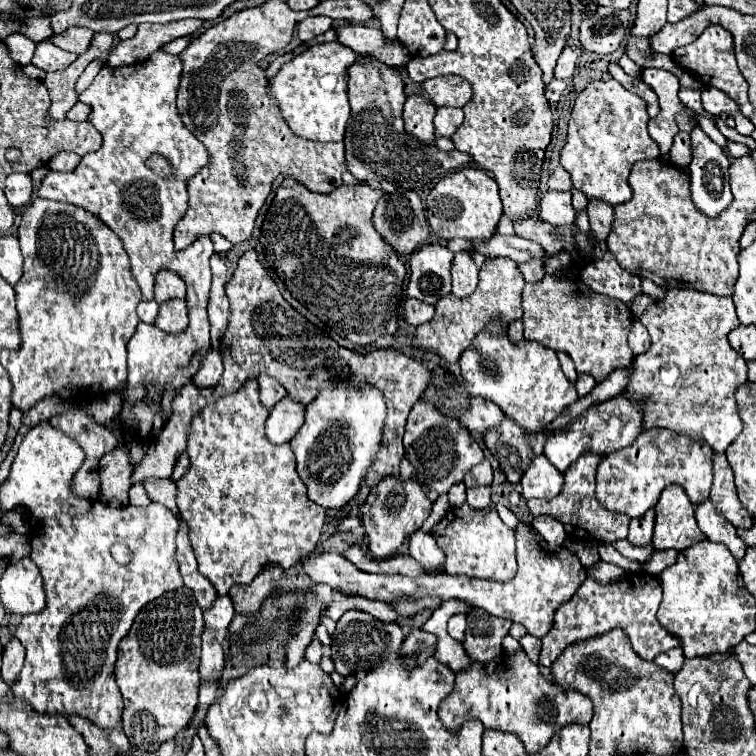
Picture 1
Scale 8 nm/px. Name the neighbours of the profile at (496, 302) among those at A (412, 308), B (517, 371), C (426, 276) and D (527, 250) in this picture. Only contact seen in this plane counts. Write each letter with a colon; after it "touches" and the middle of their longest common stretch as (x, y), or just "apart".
A: touches (429, 319)
B: touches (481, 329)
C: touches (442, 297)
D: touches (503, 257)

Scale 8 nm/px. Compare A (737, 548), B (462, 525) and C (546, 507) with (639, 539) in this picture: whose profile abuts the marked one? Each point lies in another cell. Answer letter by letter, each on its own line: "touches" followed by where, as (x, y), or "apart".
A: apart
B: apart
C: touches (628, 528)

